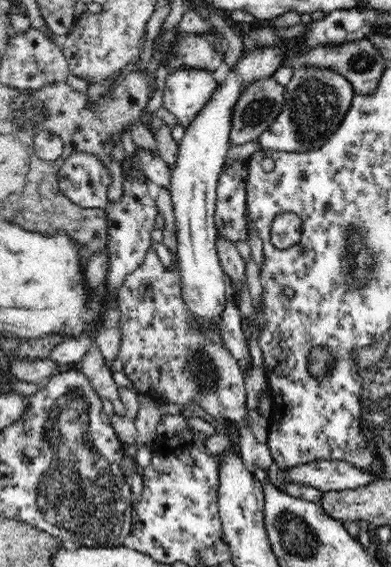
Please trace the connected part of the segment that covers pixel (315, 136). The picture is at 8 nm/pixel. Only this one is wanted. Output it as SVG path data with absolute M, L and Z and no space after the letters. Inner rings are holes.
M318 66L294 69L284 89L285 102L279 116L259 135L261 151L309 152L322 147L343 122L356 93L344 76L330 68Z

